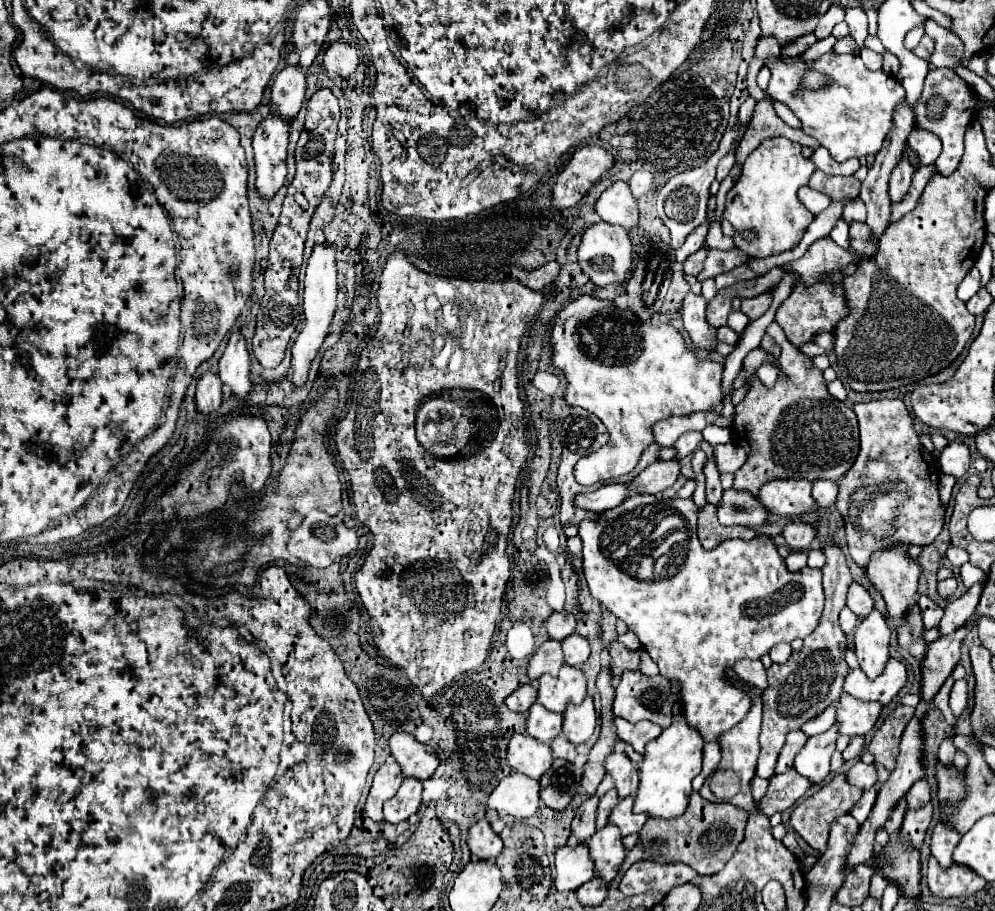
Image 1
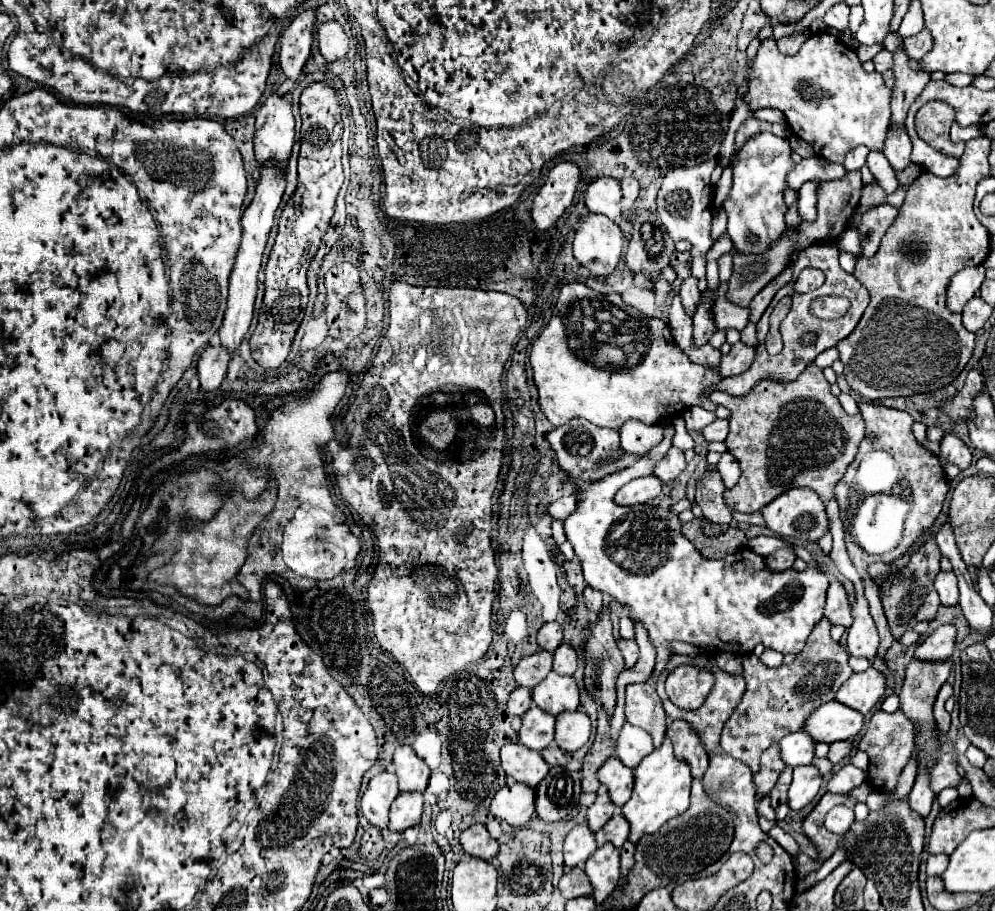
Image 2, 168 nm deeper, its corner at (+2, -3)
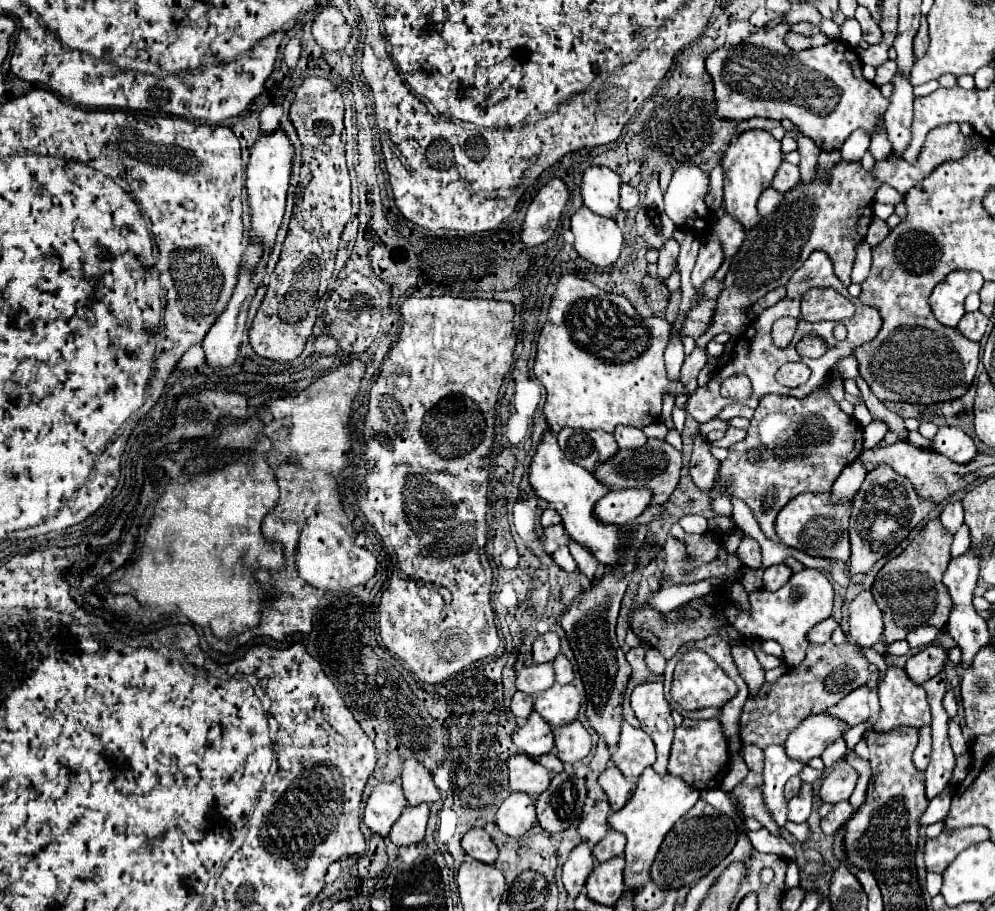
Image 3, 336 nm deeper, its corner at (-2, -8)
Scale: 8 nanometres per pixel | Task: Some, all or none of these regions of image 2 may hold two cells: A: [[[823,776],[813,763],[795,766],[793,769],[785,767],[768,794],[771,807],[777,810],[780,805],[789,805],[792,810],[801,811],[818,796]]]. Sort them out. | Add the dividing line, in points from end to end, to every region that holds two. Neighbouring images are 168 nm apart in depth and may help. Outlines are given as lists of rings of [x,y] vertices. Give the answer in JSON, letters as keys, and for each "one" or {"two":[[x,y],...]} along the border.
{"A":{"two":[[792,769],[787,791],[788,804]]}}

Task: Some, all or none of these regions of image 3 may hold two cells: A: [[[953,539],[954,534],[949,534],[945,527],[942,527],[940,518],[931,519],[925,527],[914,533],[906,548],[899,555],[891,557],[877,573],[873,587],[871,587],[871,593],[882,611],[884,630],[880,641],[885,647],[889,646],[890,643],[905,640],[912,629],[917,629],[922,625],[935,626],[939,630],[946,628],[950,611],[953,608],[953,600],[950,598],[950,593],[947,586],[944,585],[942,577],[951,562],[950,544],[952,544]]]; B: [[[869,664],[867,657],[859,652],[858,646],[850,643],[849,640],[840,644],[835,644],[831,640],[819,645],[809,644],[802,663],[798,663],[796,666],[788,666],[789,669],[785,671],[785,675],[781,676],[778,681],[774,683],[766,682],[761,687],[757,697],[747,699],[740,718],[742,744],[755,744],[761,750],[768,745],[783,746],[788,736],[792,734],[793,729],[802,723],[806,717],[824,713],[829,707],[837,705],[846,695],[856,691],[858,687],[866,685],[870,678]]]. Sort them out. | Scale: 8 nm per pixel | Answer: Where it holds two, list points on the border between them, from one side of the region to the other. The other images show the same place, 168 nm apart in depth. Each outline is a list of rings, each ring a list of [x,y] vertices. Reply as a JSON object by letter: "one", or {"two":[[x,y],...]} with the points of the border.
{"A":"one","B":"one"}

